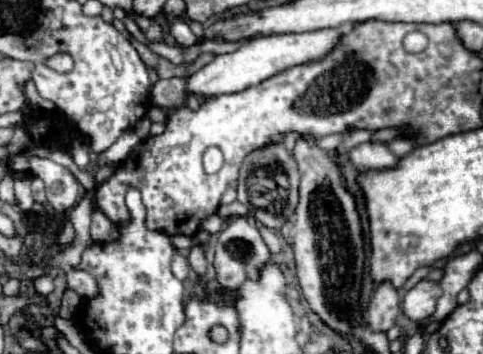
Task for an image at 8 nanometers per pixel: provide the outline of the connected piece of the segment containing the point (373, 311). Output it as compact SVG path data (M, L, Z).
M388 280L374 286L374 294L366 314L370 328L376 332L388 330L396 324L396 316L400 314L400 294Z

